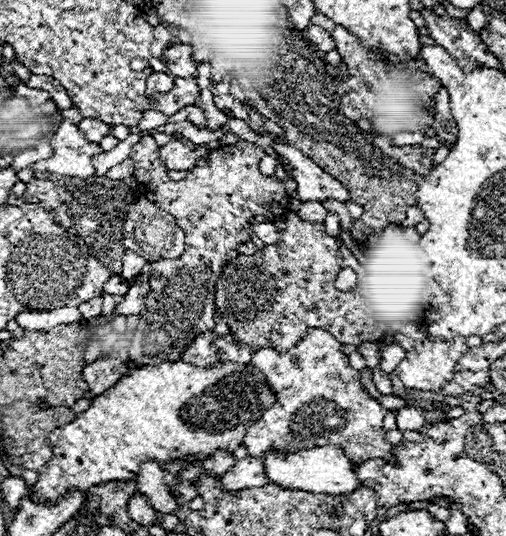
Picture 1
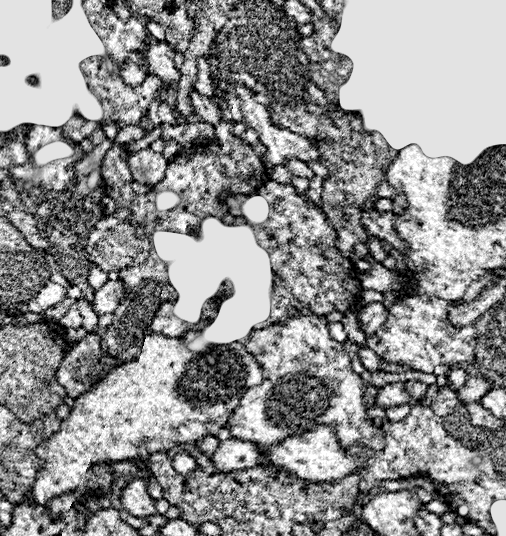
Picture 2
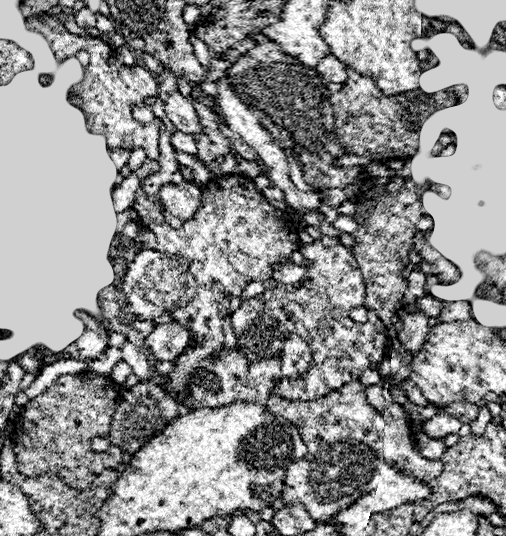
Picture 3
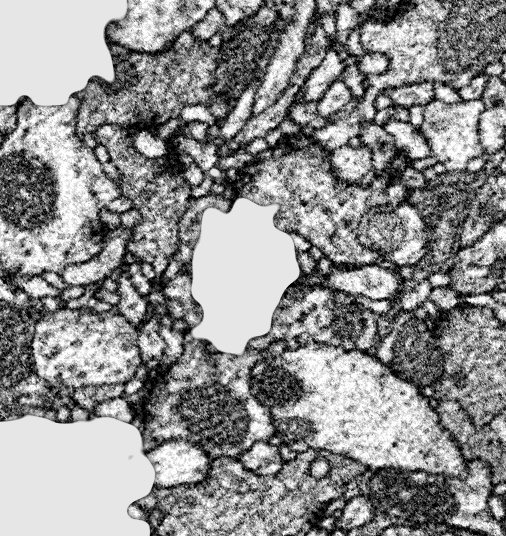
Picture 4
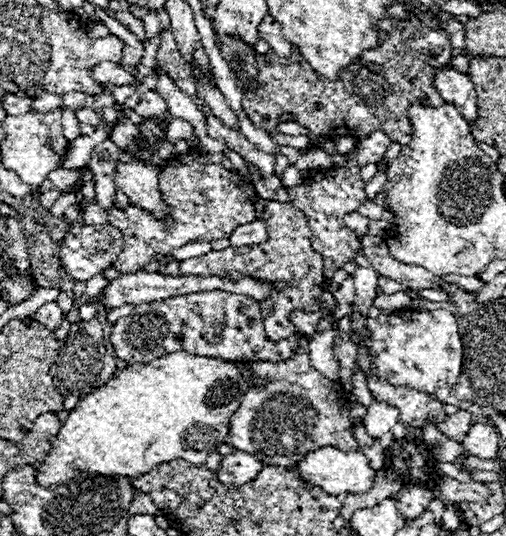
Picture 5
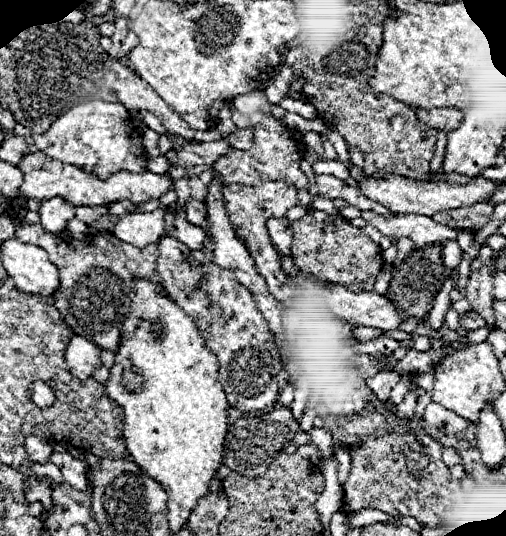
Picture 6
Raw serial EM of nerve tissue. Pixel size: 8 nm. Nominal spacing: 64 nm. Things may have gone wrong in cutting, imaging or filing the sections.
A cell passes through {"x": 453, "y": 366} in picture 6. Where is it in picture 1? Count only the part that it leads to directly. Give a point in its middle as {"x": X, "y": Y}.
{"x": 72, "y": 157}

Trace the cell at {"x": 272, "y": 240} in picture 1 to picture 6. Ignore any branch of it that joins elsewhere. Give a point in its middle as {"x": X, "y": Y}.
{"x": 280, "y": 232}

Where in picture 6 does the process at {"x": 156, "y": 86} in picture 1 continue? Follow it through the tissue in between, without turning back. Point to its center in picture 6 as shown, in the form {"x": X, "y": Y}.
{"x": 501, "y": 290}

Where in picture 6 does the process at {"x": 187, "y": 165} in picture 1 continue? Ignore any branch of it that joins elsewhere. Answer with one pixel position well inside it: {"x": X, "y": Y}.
{"x": 372, "y": 310}

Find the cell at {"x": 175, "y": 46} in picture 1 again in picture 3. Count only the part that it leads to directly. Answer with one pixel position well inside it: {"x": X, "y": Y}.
{"x": 178, "y": 109}

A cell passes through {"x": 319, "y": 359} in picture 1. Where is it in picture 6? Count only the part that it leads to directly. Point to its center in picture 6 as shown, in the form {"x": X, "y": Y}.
{"x": 94, "y": 291}

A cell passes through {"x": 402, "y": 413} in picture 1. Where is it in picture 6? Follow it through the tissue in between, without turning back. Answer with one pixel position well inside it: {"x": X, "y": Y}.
{"x": 55, "y": 212}

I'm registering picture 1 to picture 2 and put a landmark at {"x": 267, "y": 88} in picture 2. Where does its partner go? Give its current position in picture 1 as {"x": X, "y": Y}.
{"x": 291, "y": 119}

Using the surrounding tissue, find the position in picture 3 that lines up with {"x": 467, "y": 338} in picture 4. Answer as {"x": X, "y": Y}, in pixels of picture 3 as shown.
{"x": 87, "y": 403}

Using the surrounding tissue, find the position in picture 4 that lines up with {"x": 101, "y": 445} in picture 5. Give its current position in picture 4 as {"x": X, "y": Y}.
{"x": 393, "y": 432}

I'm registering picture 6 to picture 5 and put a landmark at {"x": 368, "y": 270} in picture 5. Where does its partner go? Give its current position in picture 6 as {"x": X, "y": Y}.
{"x": 194, "y": 151}

